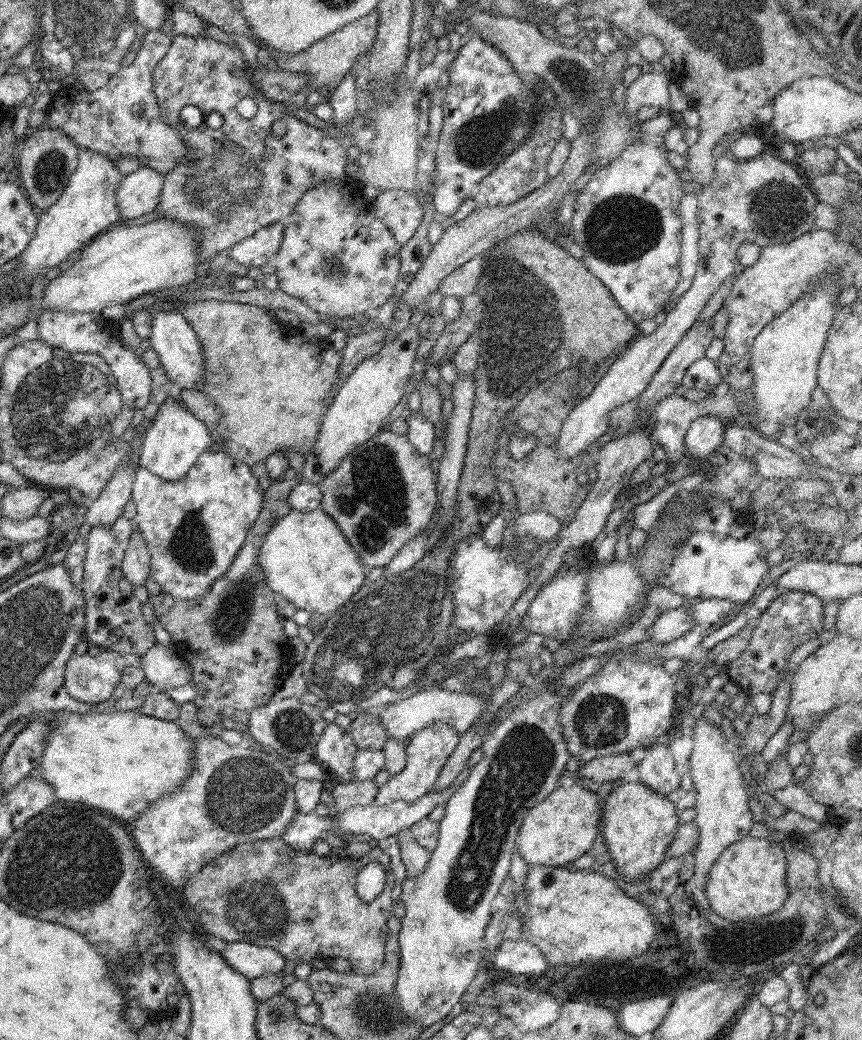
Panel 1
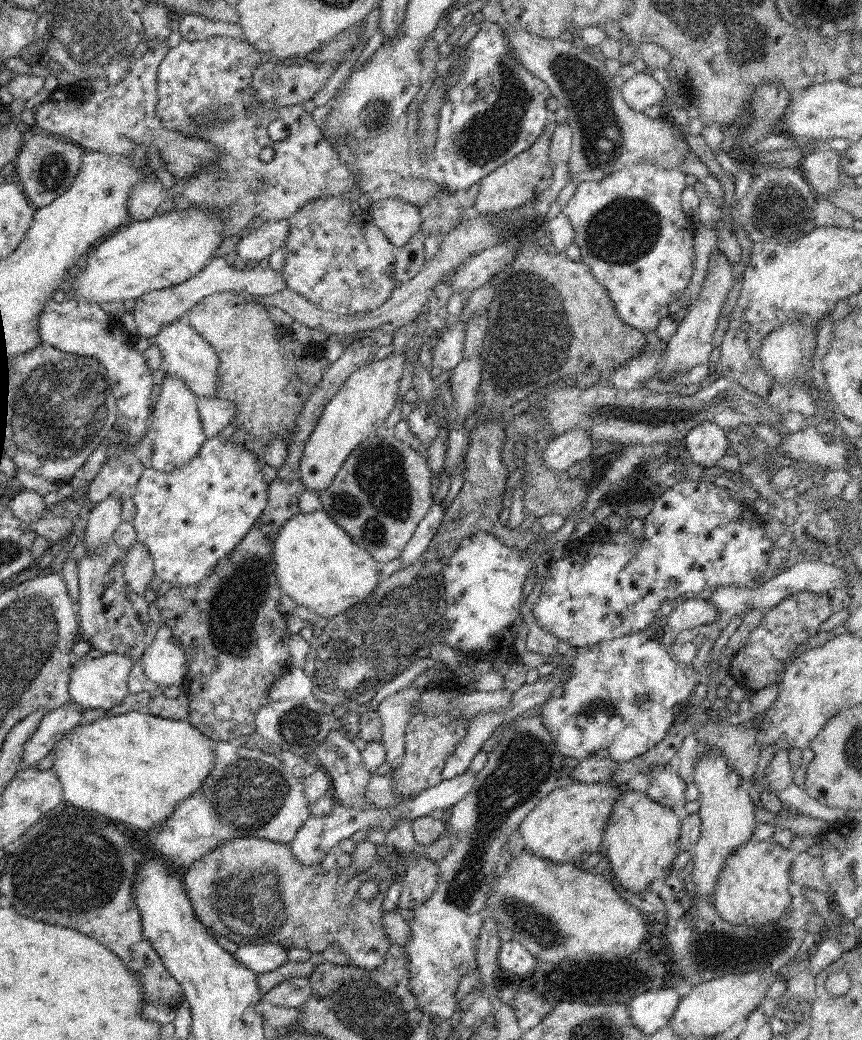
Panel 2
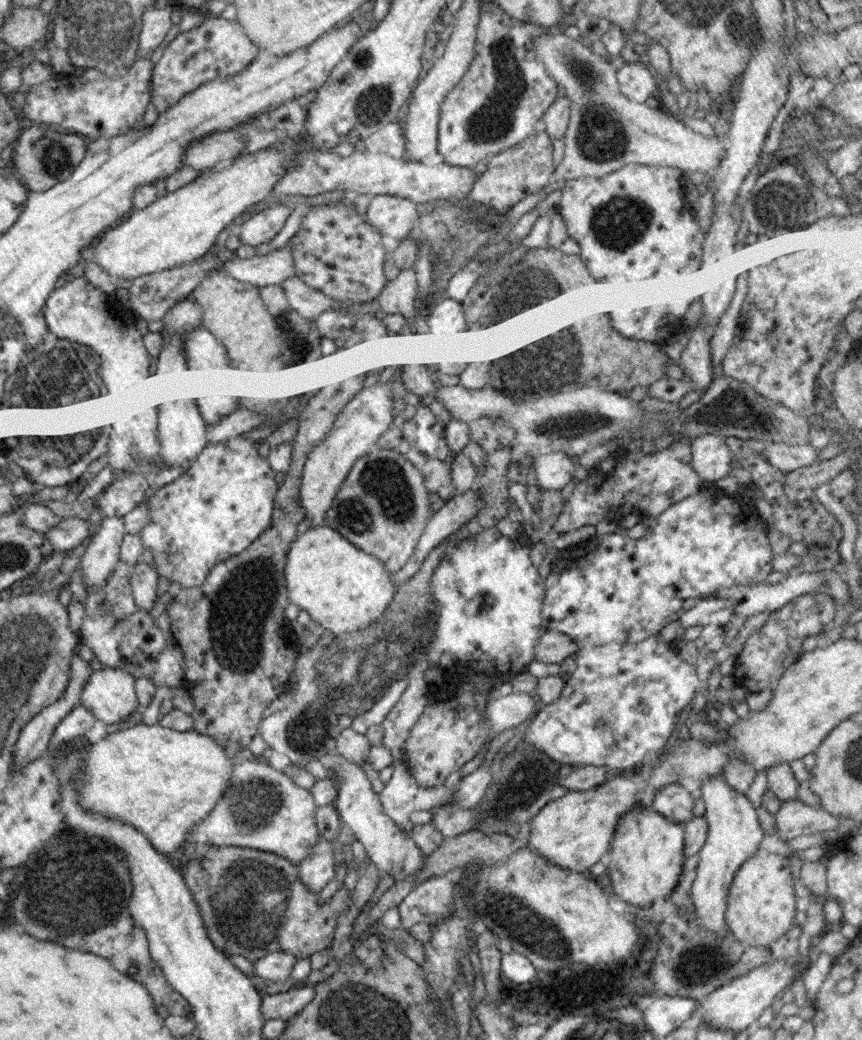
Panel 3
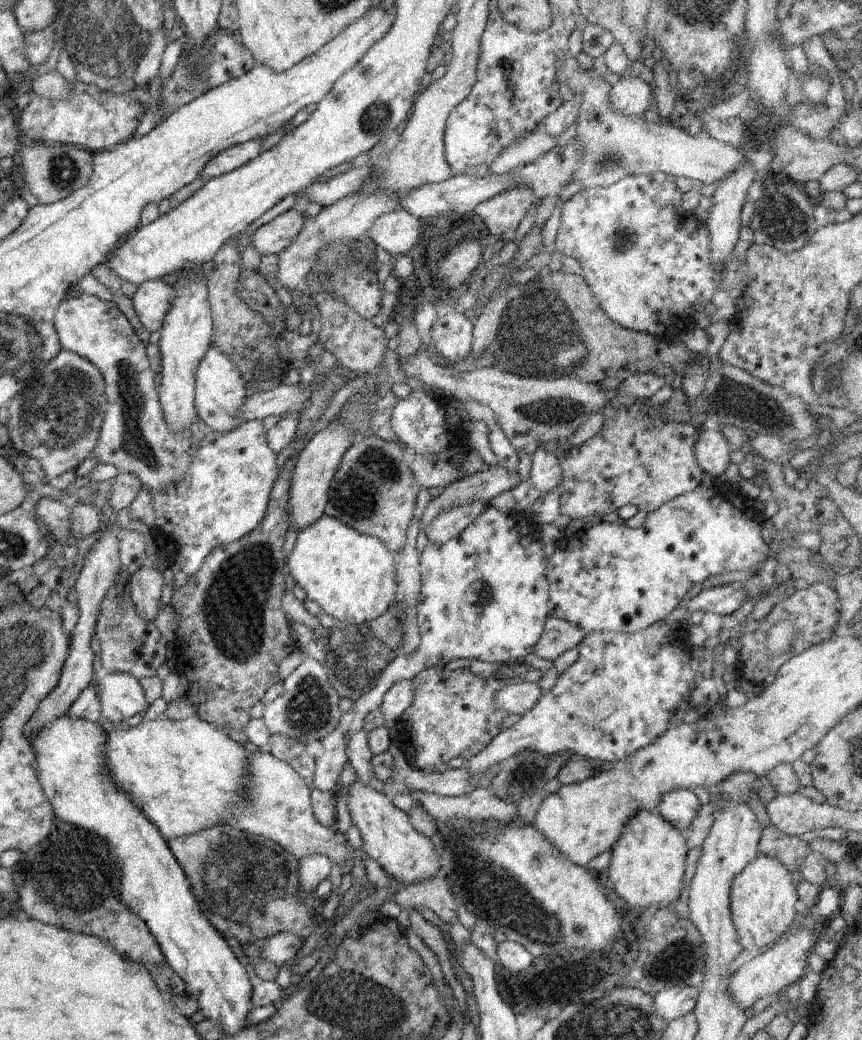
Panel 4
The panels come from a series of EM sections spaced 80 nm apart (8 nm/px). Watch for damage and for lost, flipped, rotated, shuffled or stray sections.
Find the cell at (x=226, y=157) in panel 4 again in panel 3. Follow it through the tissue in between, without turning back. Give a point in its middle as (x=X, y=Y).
(x=209, y=152)

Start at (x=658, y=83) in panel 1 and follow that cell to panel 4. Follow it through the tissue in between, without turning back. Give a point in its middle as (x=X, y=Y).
(x=632, y=96)

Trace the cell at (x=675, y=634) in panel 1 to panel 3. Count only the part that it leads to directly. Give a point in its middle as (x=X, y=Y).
(x=708, y=612)

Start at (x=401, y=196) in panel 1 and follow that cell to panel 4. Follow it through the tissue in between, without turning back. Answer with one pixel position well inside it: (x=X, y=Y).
(x=394, y=234)

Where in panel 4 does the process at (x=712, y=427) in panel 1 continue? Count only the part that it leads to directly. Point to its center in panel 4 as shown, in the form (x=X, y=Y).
(x=712, y=452)

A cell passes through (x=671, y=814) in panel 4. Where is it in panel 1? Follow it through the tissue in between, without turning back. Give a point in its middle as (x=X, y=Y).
(x=657, y=771)

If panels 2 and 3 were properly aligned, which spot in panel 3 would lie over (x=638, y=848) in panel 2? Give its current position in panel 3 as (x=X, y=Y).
(x=640, y=856)

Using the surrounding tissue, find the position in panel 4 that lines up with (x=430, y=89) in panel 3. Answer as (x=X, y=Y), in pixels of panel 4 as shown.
(x=433, y=101)

